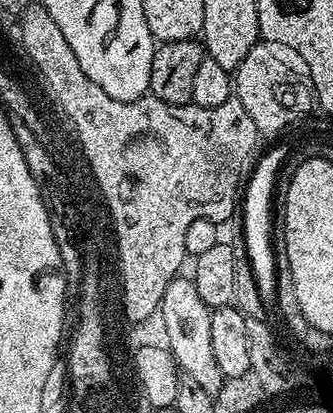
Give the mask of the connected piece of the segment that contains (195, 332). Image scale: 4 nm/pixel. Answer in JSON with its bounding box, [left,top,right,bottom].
[160,276,224,393]

